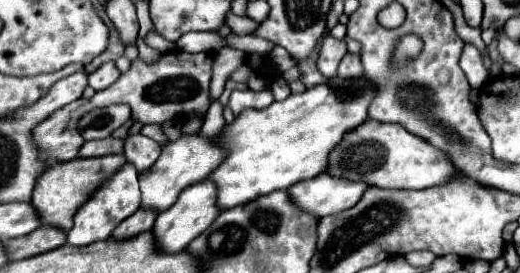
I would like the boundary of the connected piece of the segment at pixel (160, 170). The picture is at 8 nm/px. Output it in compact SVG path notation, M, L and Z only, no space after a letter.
M184 135L176 141L170 141L162 147L162 155L158 161L146 169L146 173L140 173L140 191L142 191L142 207L152 211L166 211L172 207L178 199L178 195L198 181L204 181L214 167L224 159L224 151L212 143L212 139L198 137L198 135Z

